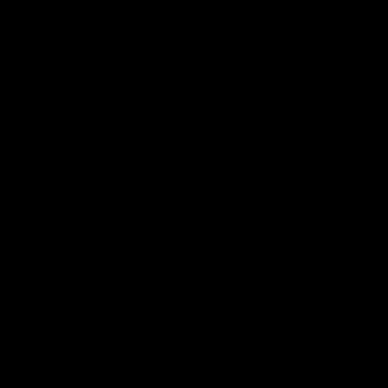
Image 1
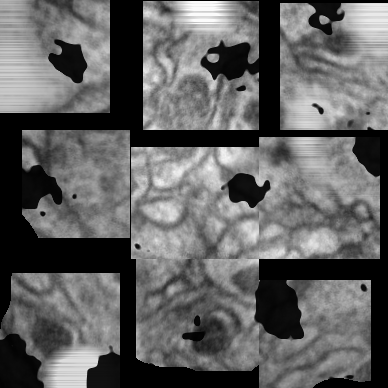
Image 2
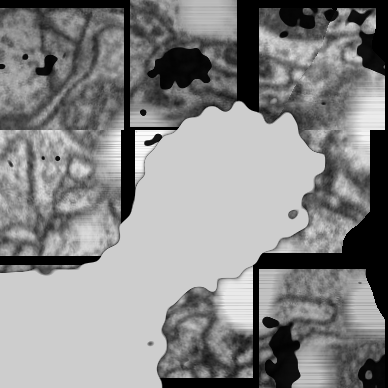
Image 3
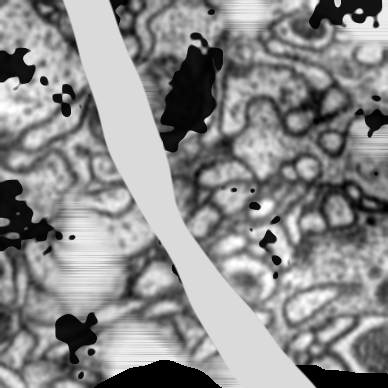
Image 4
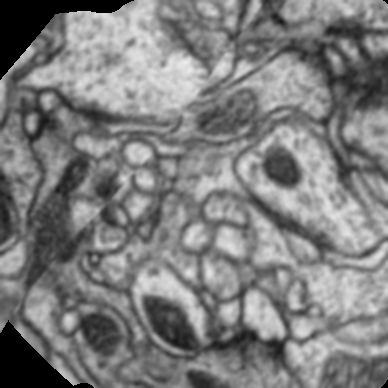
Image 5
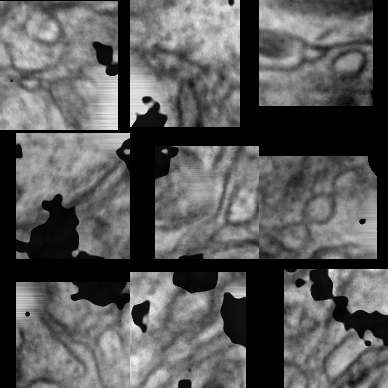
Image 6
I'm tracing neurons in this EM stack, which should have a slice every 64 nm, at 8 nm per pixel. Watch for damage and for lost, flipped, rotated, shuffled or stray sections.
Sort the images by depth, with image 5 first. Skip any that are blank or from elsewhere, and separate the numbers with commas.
5, 2, 4, 6, 3

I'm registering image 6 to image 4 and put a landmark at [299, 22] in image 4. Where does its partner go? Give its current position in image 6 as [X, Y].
[263, 40]

